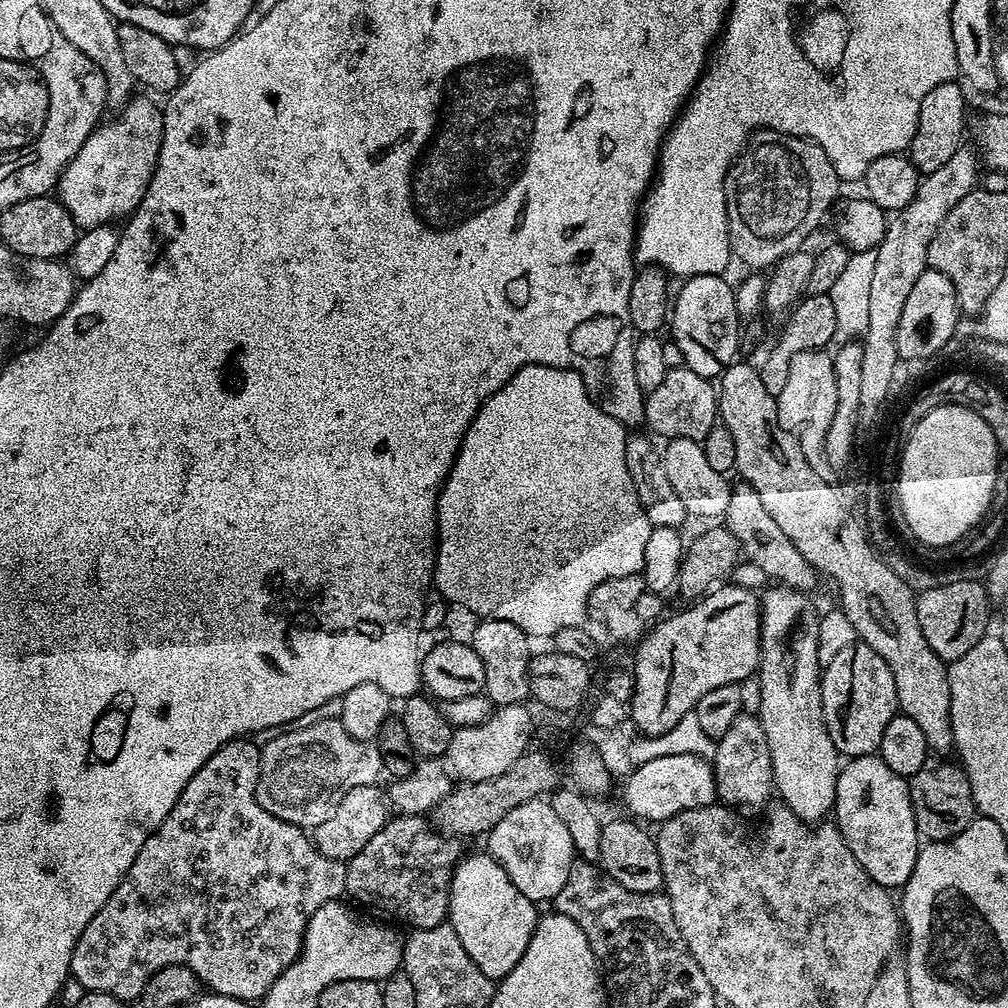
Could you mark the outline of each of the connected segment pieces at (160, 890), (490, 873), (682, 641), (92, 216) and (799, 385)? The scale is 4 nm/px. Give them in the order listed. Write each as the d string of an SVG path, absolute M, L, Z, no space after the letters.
M248 738L232 740L230 743L222 745L204 763L202 770L198 770L198 774L194 774L194 778L190 778L190 782L186 782L186 790L182 790L178 802L174 802L174 810L170 810L170 814L166 814L162 826L158 826L158 830L154 830L154 834L150 834L150 838L146 838L142 850L138 850L138 858L134 858L134 866L130 866L130 870L126 870L126 874L114 890L114 894L110 894L110 898L106 898L102 910L98 910L98 914L94 914L94 918L90 918L86 930L82 930L82 934L74 946L70 976L73 981L77 980L81 984L81 989L84 992L101 992L102 994L110 994L119 1000L136 1002L139 1001L146 982L150 982L150 978L155 972L162 970L162 966L185 964L190 970L194 970L201 985L209 993L249 1002L260 1002L270 990L275 979L299 958L307 923L310 922L314 912L320 906L324 906L331 900L340 900L345 895L345 861L326 858L326 854L322 854L316 849L313 837L305 829L294 826L290 822L282 822L282 818L274 818L274 814L262 810L256 797L256 783L260 773L260 749L261 745Z
M481 850L473 856L465 855L452 871L452 893L448 896L448 920L454 930L462 938L462 946L466 946L466 954L474 958L474 962L486 978L494 982L504 979L514 966L518 966L518 958L526 954L526 946L530 946L530 938L536 929L538 919L537 905L502 870L502 866L491 854Z
M724 582L713 587L707 594L699 597L689 608L676 612L673 616L665 615L659 621L662 634L668 634L670 650L672 650L672 670L674 678L666 696L666 710L662 710L662 704L656 704L652 710L644 710L638 718L637 724L644 726L645 737L662 736L675 728L676 723L682 717L689 715L695 709L697 701L702 694L714 690L718 686L727 684L739 685L748 675L755 673L760 661L760 602L757 593L753 590L743 588L733 582Z
M144 94L132 99L115 113L113 120L105 119L82 142L78 154L60 173L58 199L64 204L77 229L102 228L123 221L136 211L148 192L148 184L158 162L164 133L161 105Z
M806 350L802 354L794 354L790 362L789 373L786 374L786 386L782 386L782 394L776 397L776 417L782 426L802 446L802 454L813 462L824 460L824 443L826 430L830 430L830 421L834 418L834 410L838 404L838 390L834 387L834 366L832 356L824 350Z

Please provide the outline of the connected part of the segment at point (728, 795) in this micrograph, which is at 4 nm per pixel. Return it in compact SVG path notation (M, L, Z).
M741 714L733 718L724 734L718 737L714 759L714 792L725 805L745 804L748 808L767 805L773 795L772 763L766 746L766 734L759 715Z

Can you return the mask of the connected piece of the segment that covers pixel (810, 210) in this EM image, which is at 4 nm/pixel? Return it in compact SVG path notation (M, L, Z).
M756 130L748 137L740 155L732 161L724 175L726 214L728 215L728 241L733 257L748 267L748 270L768 270L786 254L803 249L807 228L816 228L824 220L828 207L842 188L842 182L826 158L826 150L803 136L791 136L775 130Z

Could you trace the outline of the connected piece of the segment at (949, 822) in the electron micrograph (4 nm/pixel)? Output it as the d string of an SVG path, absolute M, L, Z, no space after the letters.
M930 758L922 770L908 780L916 833L924 842L954 838L966 830L966 826L970 826L970 822L978 815L968 775L959 763L947 764L944 760L947 759Z

